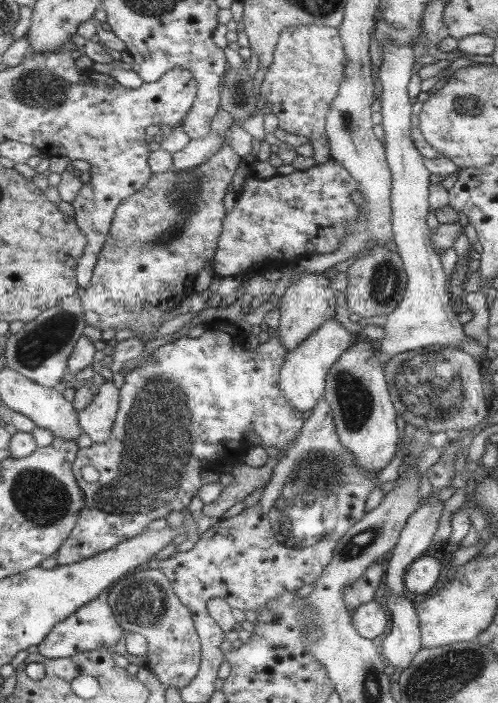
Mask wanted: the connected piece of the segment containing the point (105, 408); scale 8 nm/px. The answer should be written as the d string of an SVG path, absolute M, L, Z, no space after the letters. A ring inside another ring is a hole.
M112 380L112 382L103 383L90 404L76 414L78 424L82 427L83 432L90 436L93 443L102 444L110 438L119 406L120 384Z

